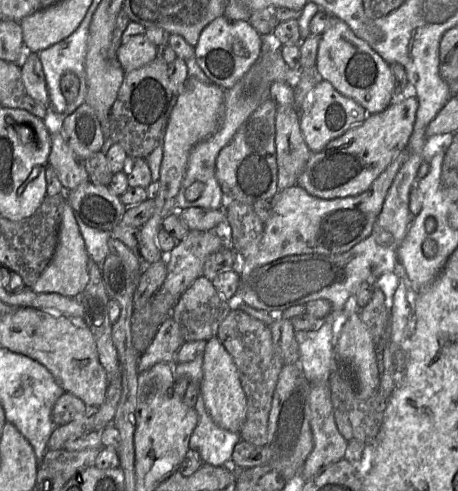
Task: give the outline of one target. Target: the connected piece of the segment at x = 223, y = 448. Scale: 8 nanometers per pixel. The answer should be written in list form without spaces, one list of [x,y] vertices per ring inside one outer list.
[[[201,392],[193,408],[198,413],[198,423],[189,439],[189,449],[197,451],[203,463],[213,466],[230,465],[234,447],[241,441],[240,432],[223,429],[212,420]]]

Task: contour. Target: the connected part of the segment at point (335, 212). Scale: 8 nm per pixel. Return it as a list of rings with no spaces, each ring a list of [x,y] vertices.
[[[402,150],[363,193],[334,199],[323,199],[295,185],[279,191],[272,199],[272,212],[264,224],[259,252],[254,257],[240,255],[241,277],[245,279],[255,268],[280,258],[301,254],[341,254],[367,238],[380,214],[387,192],[402,164],[408,158],[408,150]]]

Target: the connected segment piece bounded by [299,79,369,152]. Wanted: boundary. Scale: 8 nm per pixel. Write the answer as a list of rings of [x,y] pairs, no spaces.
[[[321,79],[301,107],[299,124],[311,152],[319,152],[331,140],[343,135],[353,125],[364,121],[368,115],[355,100],[342,95],[329,81]]]

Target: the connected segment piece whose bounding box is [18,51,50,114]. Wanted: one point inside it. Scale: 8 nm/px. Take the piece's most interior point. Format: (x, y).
(32, 74)

